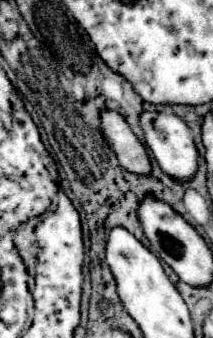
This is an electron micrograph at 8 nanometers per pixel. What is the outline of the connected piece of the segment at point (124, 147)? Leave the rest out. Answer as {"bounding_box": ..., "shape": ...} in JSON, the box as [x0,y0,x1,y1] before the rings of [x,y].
{"bounding_box":[101,110,151,174],"shape":[[[101,110],[101,130],[109,146],[115,150],[119,164],[135,174],[149,174],[151,164],[143,144],[131,132],[125,118],[113,110]]]}

